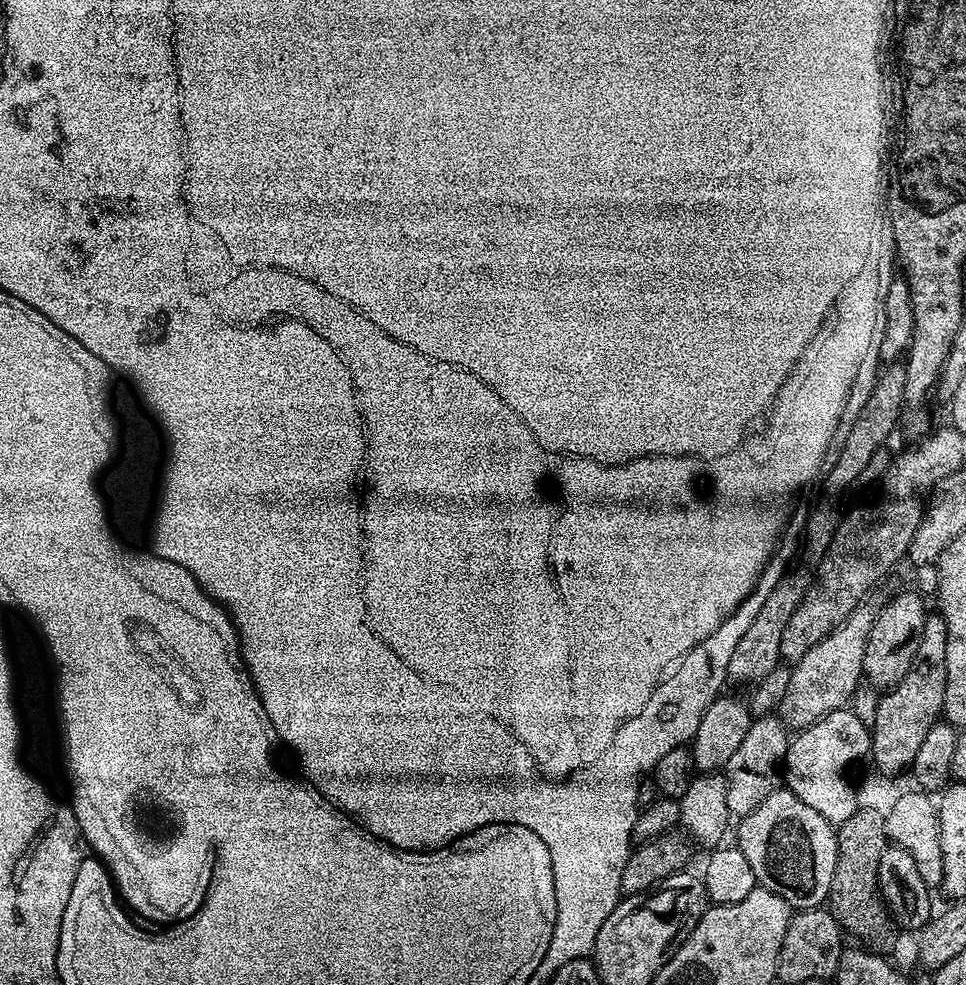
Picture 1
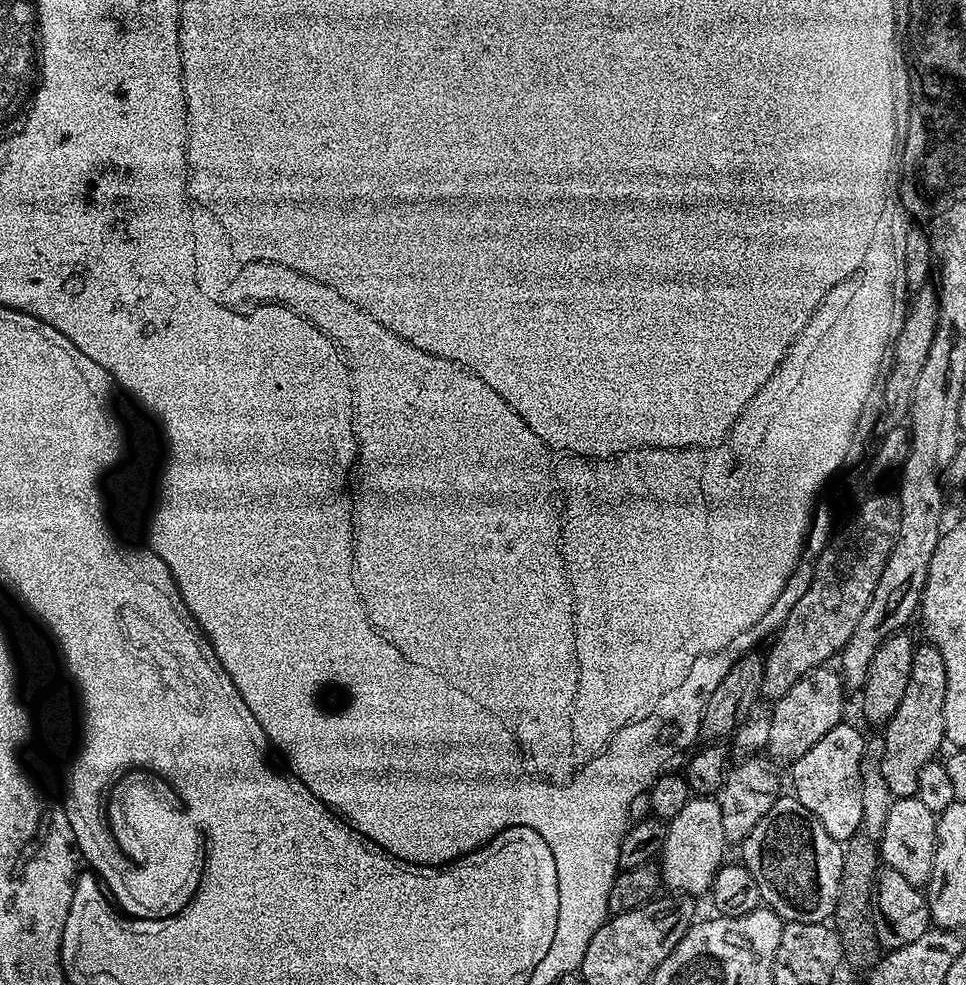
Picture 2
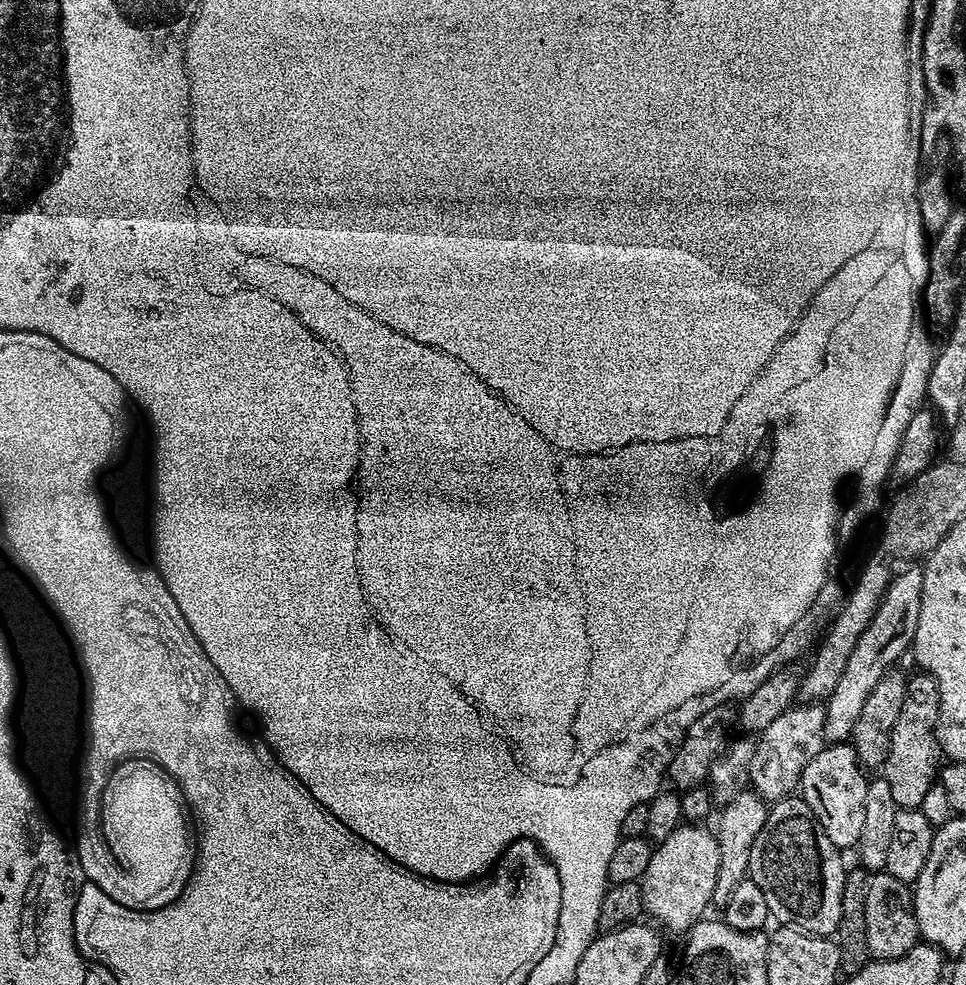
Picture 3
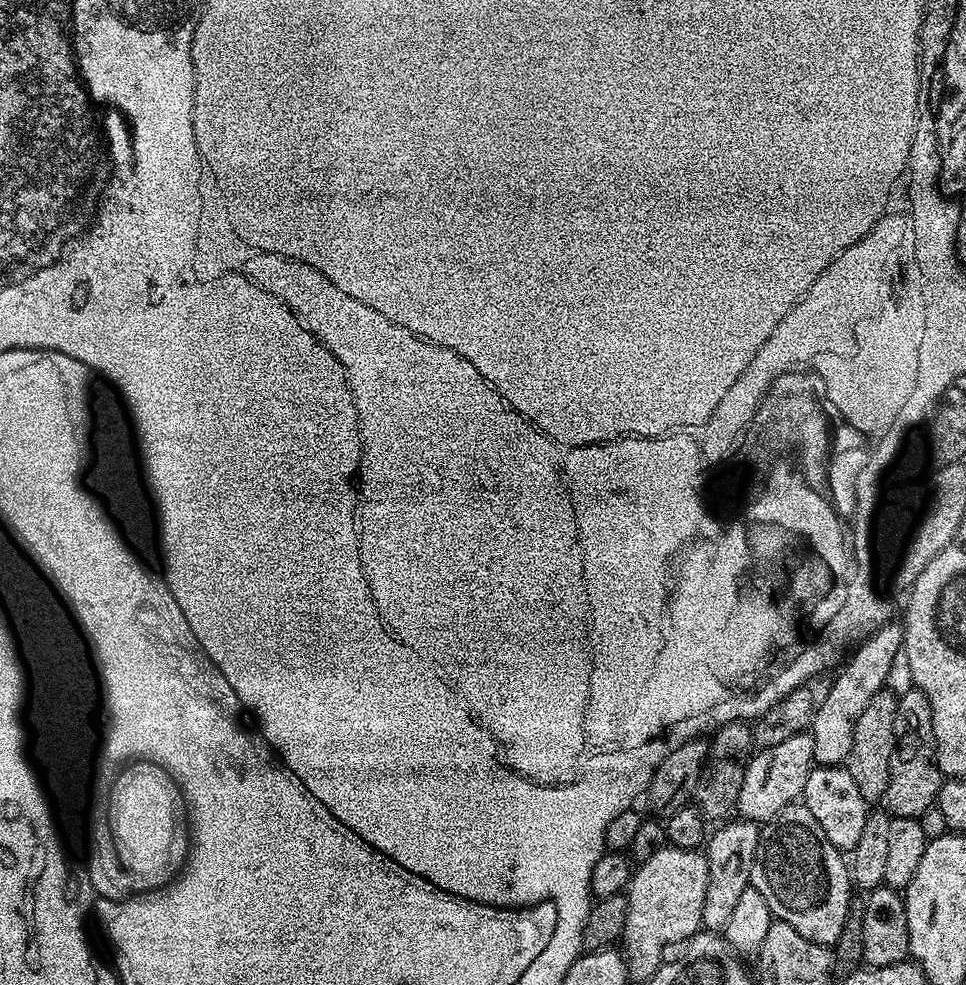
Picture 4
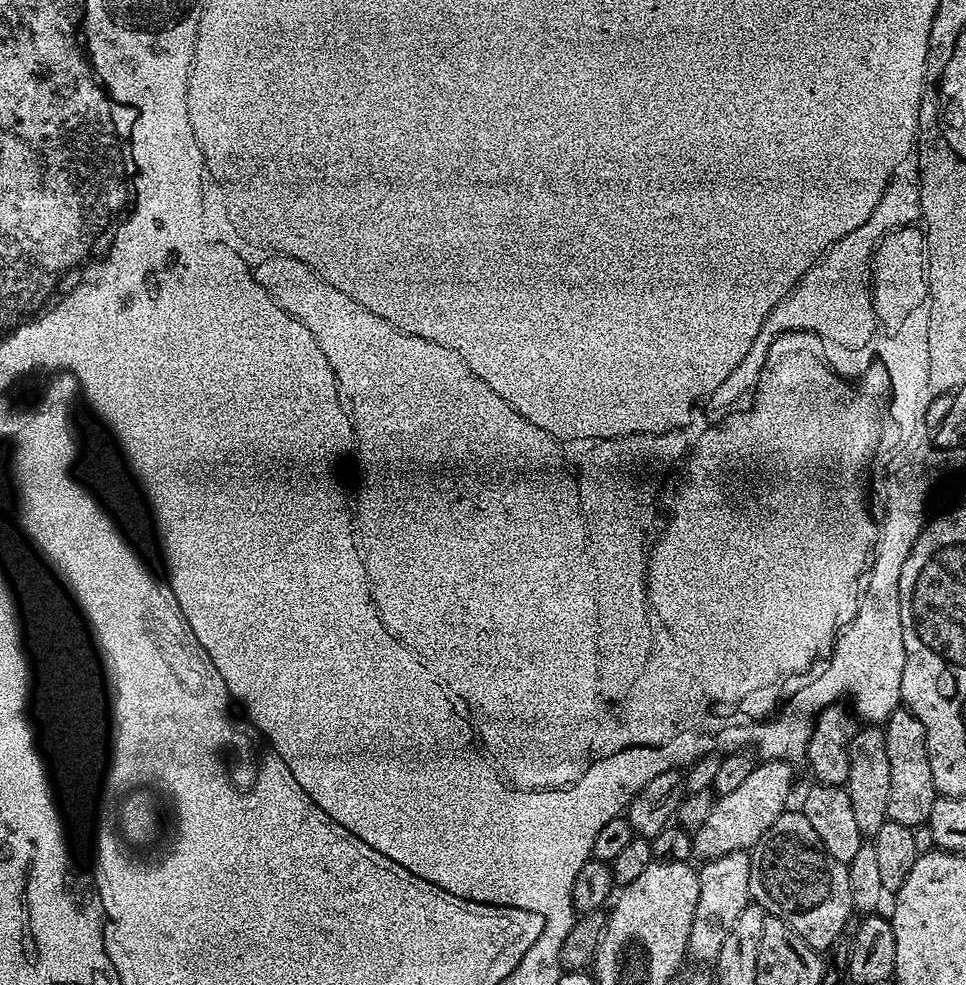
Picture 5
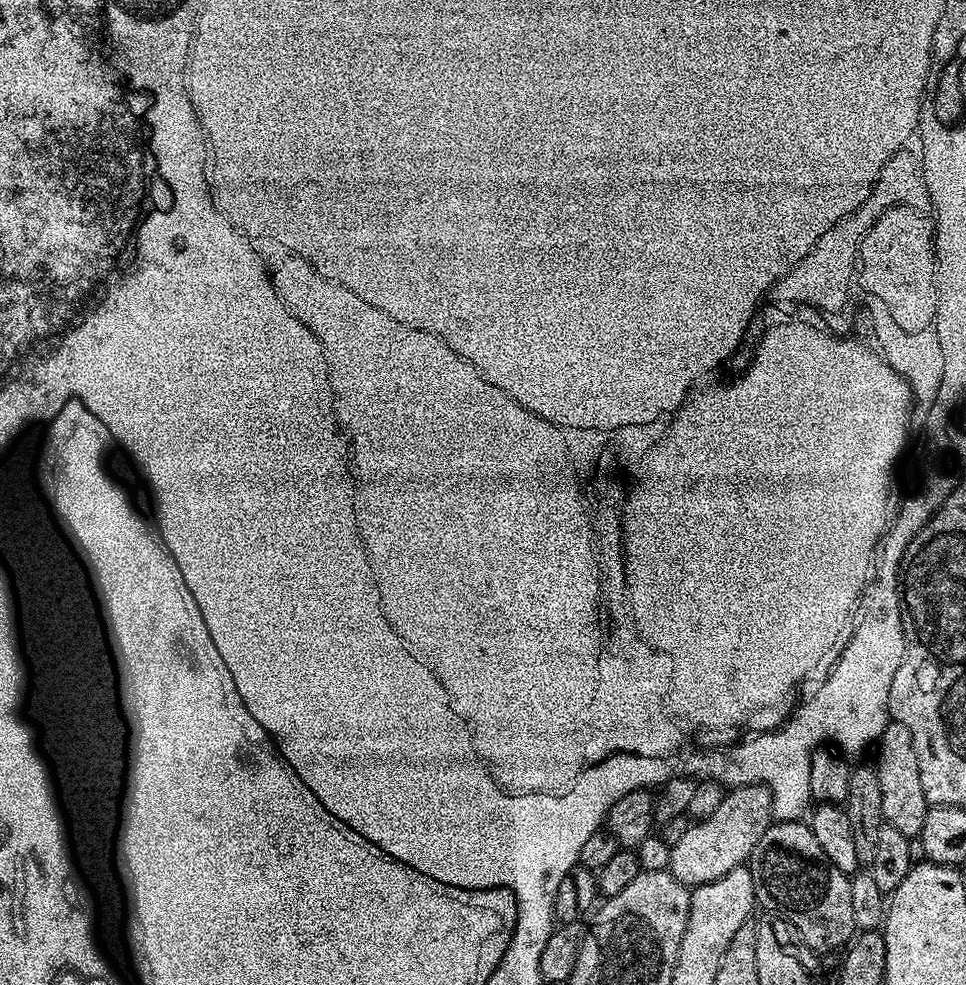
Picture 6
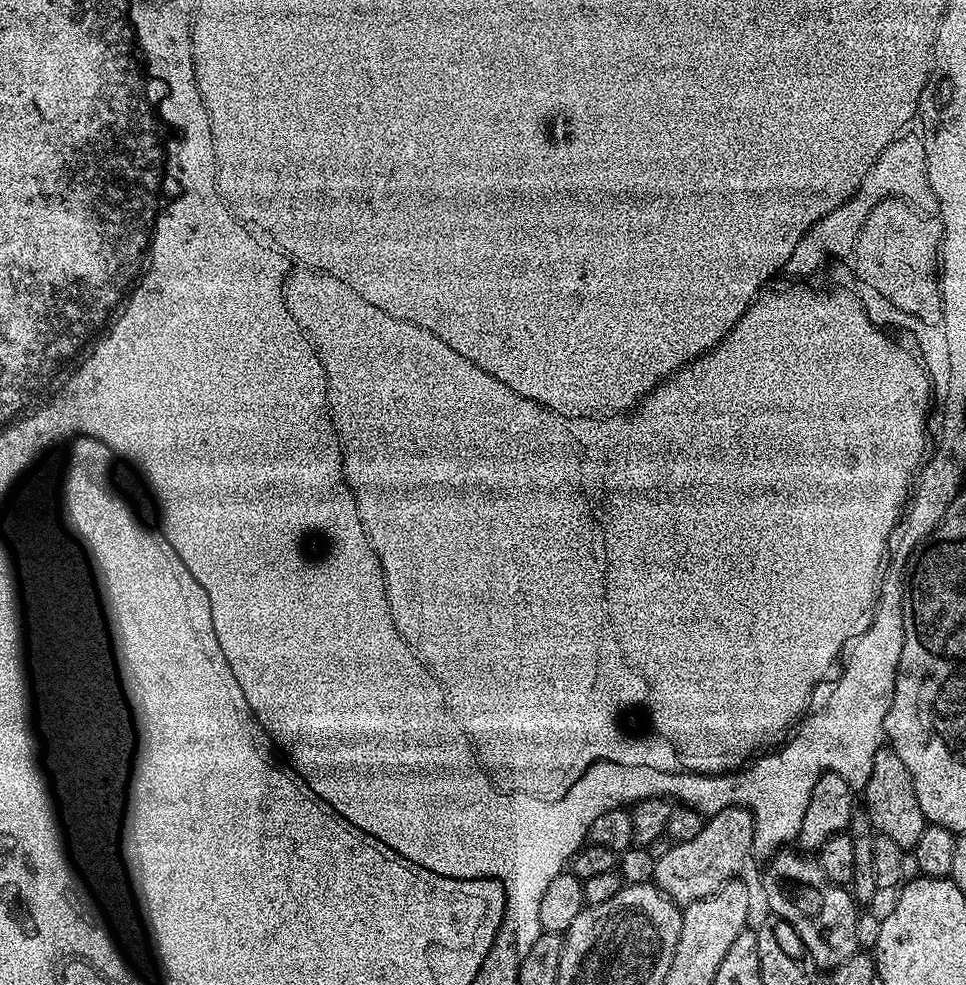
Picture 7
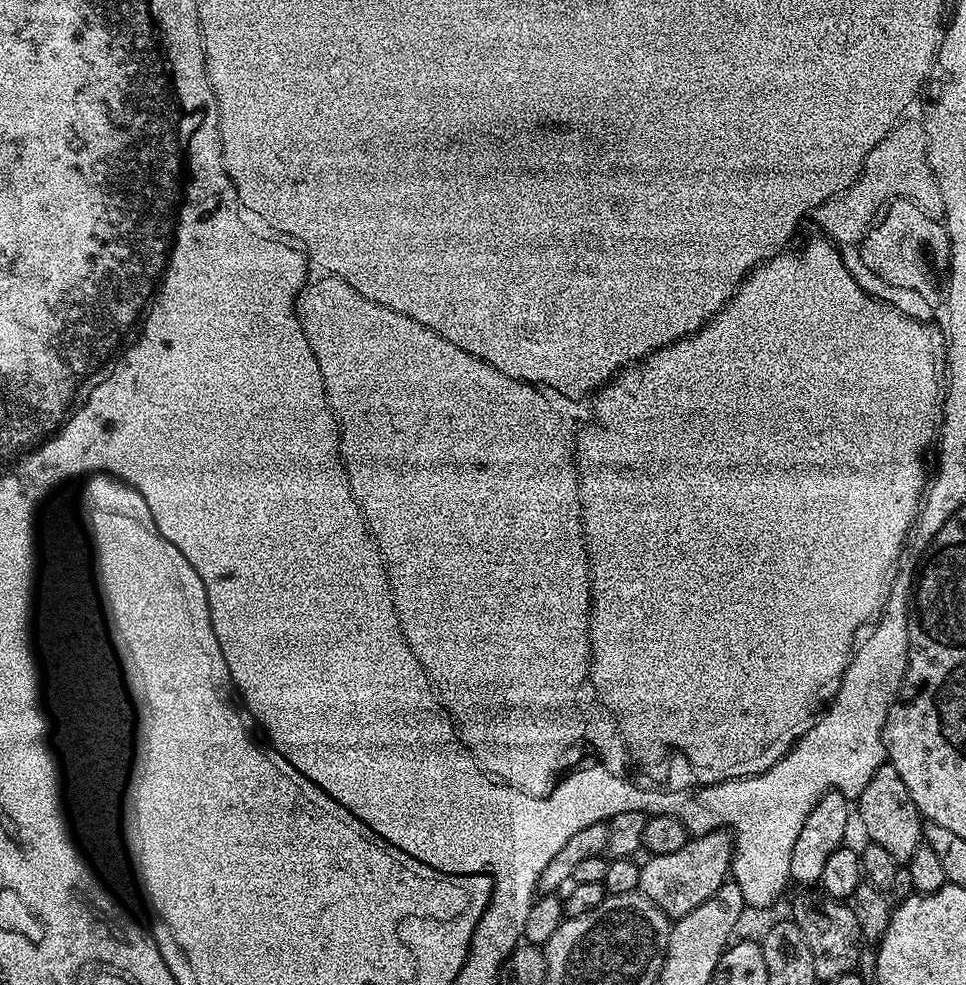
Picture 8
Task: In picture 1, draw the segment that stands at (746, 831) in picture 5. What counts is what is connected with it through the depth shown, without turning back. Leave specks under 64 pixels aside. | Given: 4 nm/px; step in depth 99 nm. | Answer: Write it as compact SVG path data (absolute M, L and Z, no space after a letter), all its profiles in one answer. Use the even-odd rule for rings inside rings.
M868 606L856 608L830 635L810 646L810 650L806 650L806 654L791 665L789 686L778 707L778 715L789 729L809 728L818 722L818 718L849 707L851 695L864 674L862 658L866 654L866 638L875 621L876 612L873 609L868 609Z

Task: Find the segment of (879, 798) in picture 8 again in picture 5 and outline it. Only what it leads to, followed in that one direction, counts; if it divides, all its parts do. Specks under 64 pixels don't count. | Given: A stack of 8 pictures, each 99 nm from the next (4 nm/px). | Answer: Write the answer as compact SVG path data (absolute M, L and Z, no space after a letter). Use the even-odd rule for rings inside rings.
M903 706L888 715L883 730L886 738L886 758L890 758L888 819L910 829L927 825L930 809L934 807L938 793L934 786L934 774L930 774L926 730L922 722L918 722L916 715Z

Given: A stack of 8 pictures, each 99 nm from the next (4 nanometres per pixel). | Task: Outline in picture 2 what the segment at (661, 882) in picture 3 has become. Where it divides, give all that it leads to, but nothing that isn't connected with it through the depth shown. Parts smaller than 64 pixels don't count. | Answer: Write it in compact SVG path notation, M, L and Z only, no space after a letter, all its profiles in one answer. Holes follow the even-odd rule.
M692 796L680 813L667 821L668 833L664 851L658 857L658 871L663 883L677 888L677 893L693 898L711 889L718 870L725 863L724 844L726 837L722 830L722 810L719 799L710 796Z

